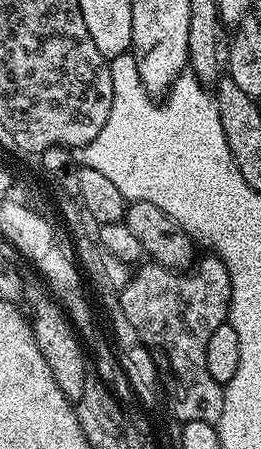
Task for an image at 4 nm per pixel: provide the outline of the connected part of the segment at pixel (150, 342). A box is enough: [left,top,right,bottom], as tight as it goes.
[119,256,232,423]

